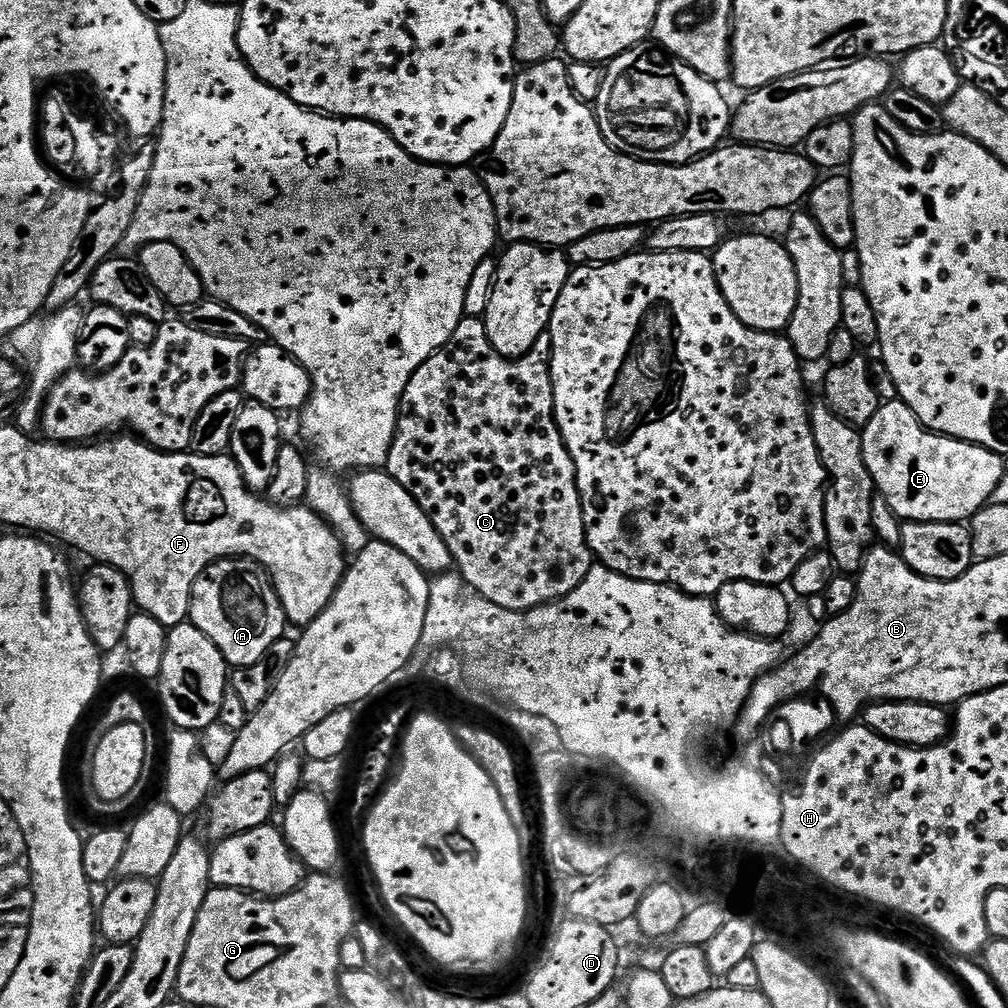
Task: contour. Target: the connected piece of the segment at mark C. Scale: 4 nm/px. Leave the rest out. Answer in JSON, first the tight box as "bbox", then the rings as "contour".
{"bbox":[386,316,594,612],"contour":[[[465,316],[458,322],[458,330],[454,330],[454,334],[450,334],[450,342],[446,342],[446,346],[442,346],[442,350],[438,350],[430,358],[426,358],[426,362],[422,362],[422,366],[418,366],[418,370],[414,370],[414,378],[410,378],[410,382],[406,386],[406,390],[400,399],[400,413],[396,419],[396,433],[392,439],[392,445],[388,451],[388,462],[386,471],[394,478],[394,482],[398,482],[409,492],[418,502],[418,506],[422,506],[422,510],[426,514],[426,518],[430,518],[430,522],[434,522],[434,530],[438,530],[438,534],[442,534],[442,542],[446,542],[446,546],[450,546],[450,554],[452,555],[452,563],[455,571],[462,577],[465,585],[471,588],[473,592],[482,594],[482,598],[486,598],[490,602],[494,602],[494,606],[502,606],[502,610],[514,610],[515,612],[525,612],[531,608],[537,608],[543,604],[549,604],[555,600],[562,600],[566,594],[570,594],[581,584],[586,578],[586,574],[594,567],[594,557],[592,549],[588,547],[588,539],[584,533],[584,519],[582,518],[582,502],[580,501],[580,491],[576,485],[576,467],[568,453],[568,447],[564,445],[564,439],[560,433],[560,428],[556,425],[556,411],[554,410],[554,390],[552,389],[552,343],[547,334],[538,338],[536,345],[525,354],[509,358],[498,354],[498,350],[494,350],[494,346],[490,342],[490,338],[486,334],[486,326],[483,319],[479,316]]]}

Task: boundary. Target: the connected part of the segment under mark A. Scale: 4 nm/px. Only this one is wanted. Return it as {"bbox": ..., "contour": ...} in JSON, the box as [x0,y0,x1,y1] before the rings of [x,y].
{"bbox":[188,558,286,669],"contour":[[[229,558],[211,564],[194,582],[188,615],[233,669],[254,666],[285,635],[286,621],[276,588],[268,571],[255,560]]]}

